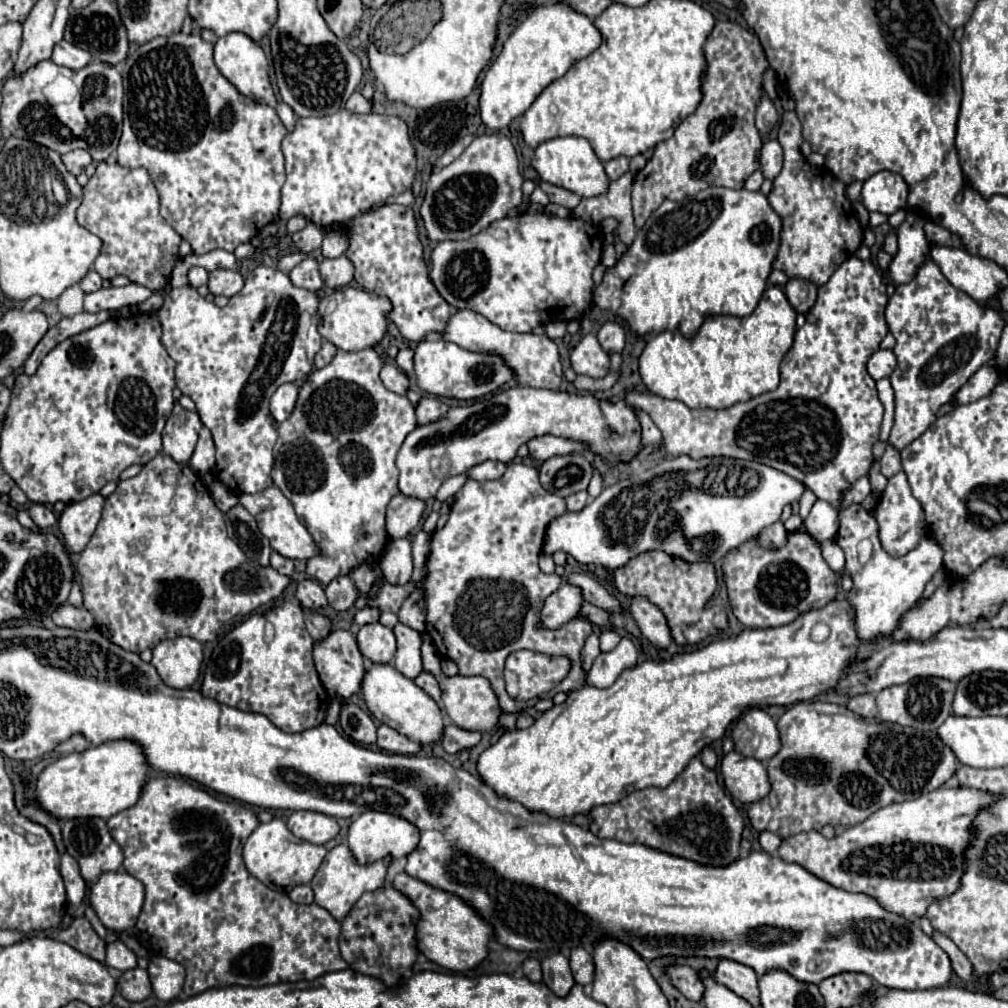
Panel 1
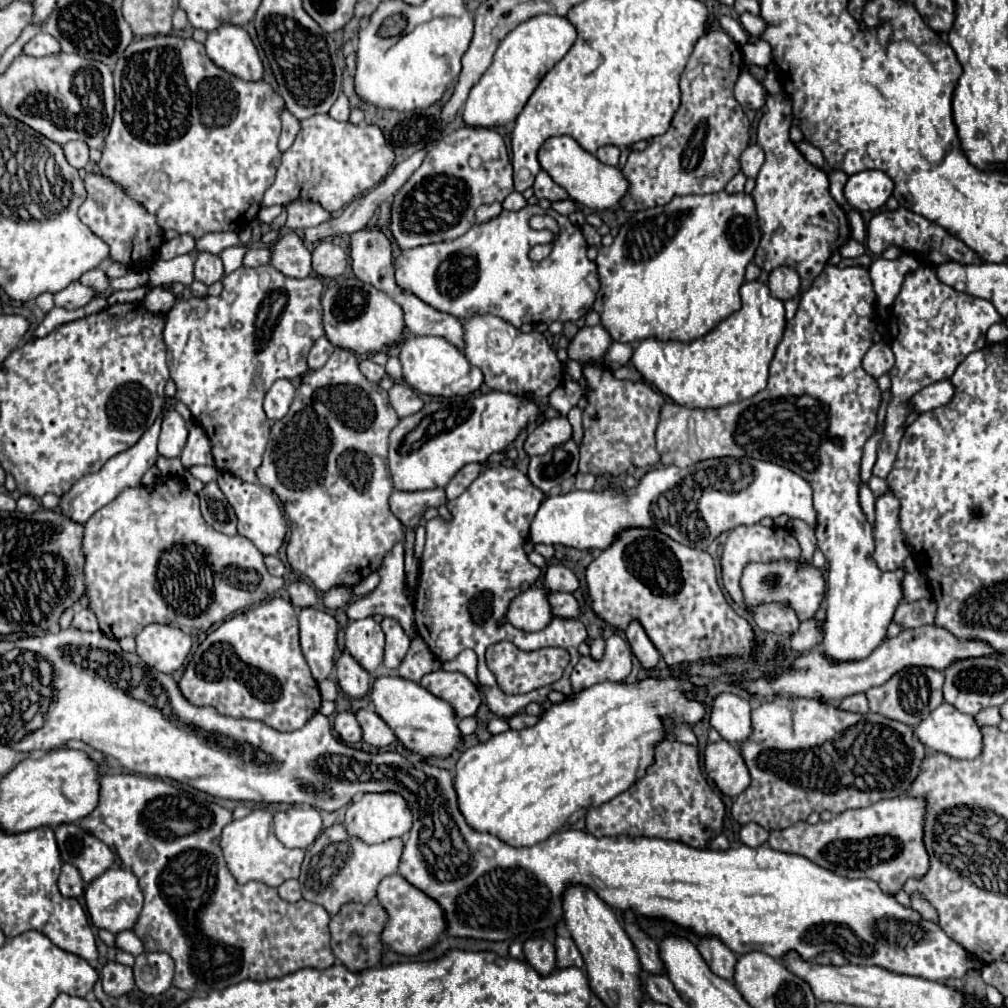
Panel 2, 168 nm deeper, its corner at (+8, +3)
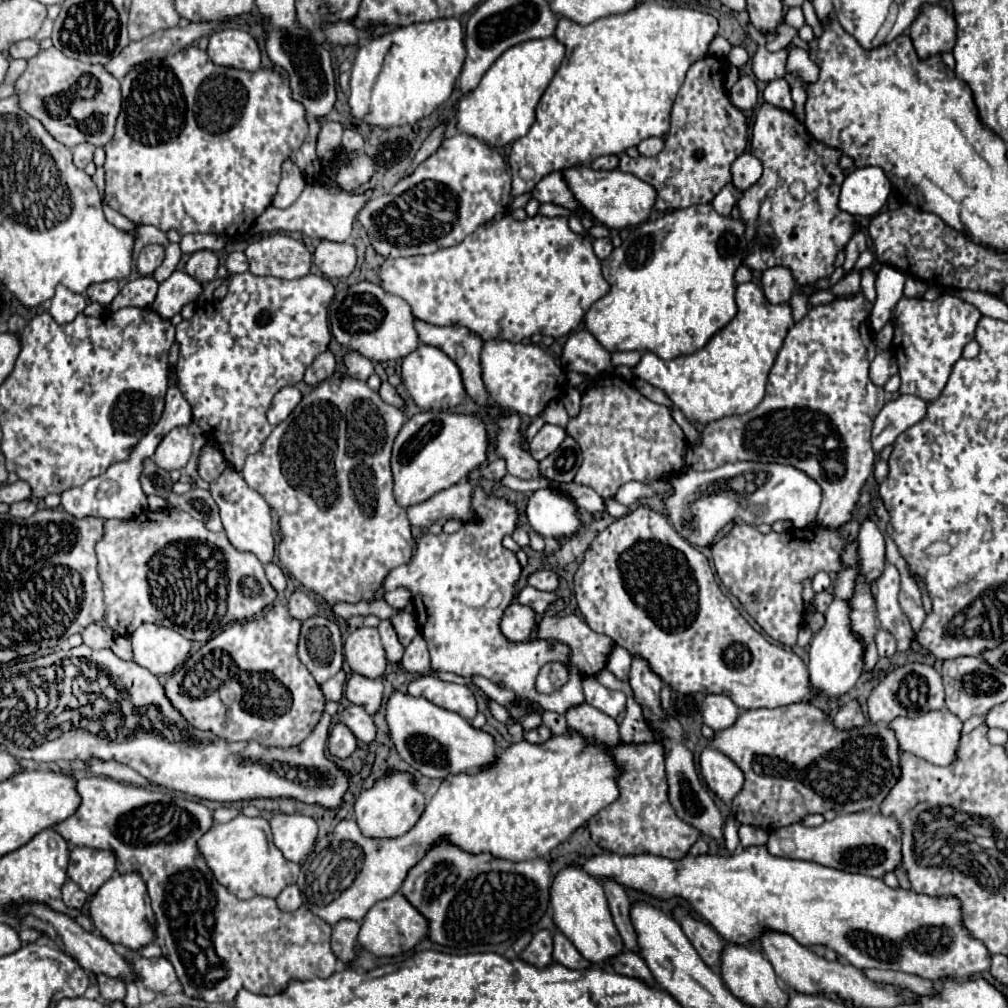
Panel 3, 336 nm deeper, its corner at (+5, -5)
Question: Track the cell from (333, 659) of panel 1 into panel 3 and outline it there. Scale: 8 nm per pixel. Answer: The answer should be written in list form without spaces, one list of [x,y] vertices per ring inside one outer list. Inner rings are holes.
[[[355,673],[347,681],[345,697],[351,703],[361,705],[369,715],[375,715],[383,701],[383,683],[381,683],[381,679],[367,679],[367,677]]]

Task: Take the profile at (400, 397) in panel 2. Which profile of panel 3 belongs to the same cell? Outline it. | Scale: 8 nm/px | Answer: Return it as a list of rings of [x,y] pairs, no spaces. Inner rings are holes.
[[[381,381],[381,387],[379,387],[379,397],[385,401],[385,403],[391,403],[395,407],[403,407],[403,399],[397,395],[395,387],[389,385],[389,381]]]

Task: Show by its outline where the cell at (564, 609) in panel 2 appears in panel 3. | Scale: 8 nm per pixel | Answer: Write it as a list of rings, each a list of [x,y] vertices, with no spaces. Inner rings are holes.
[[[525,585],[519,595],[517,595],[517,603],[531,607],[537,615],[545,613],[545,607],[549,607],[549,603],[553,603],[553,599],[557,599],[555,593],[545,593],[545,591],[537,591],[535,587]]]

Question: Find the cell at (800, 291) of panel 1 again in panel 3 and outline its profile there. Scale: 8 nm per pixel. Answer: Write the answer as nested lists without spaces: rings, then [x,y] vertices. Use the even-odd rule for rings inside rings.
[[[771,267],[763,271],[763,293],[769,303],[787,303],[797,287],[787,267]]]

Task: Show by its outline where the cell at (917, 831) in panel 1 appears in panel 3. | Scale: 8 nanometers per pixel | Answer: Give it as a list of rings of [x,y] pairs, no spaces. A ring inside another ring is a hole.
[[[875,811],[861,813],[843,813],[833,821],[825,821],[819,827],[805,827],[793,823],[771,831],[767,849],[771,855],[805,859],[825,867],[835,867],[851,873],[863,873],[871,877],[883,877],[887,871],[893,871],[901,865],[901,829],[893,817],[885,817]]]

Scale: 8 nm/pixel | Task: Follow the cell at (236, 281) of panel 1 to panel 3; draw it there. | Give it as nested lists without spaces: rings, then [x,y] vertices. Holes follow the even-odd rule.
[[[201,249],[201,251],[195,251],[191,253],[187,265],[185,265],[185,271],[195,277],[197,281],[201,283],[209,283],[215,279],[217,275],[217,255],[213,251],[207,251],[207,249]]]

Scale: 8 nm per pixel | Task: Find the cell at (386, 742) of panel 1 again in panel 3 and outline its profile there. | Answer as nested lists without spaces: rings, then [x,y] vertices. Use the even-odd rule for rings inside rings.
[[[349,705],[349,707],[345,707],[343,713],[341,713],[341,721],[343,721],[343,723],[351,729],[351,733],[353,733],[359,741],[363,741],[363,743],[371,743],[371,741],[375,739],[375,735],[377,735],[377,727],[375,727],[371,715],[365,713],[365,709],[359,707],[359,705]]]

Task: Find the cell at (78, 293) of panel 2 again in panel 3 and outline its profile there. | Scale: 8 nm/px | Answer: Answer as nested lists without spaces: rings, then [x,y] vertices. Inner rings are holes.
[[[57,285],[57,287],[55,287],[55,295],[53,295],[53,299],[51,299],[49,313],[51,313],[51,317],[55,319],[55,323],[63,325],[63,323],[73,321],[73,319],[85,309],[85,305],[87,305],[85,295],[73,293],[73,291],[69,291],[67,287]]]

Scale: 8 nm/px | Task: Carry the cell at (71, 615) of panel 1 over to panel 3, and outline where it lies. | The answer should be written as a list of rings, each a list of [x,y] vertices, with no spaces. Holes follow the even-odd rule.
[[[89,625],[83,631],[83,641],[91,649],[105,649],[109,647],[109,633],[101,625]]]

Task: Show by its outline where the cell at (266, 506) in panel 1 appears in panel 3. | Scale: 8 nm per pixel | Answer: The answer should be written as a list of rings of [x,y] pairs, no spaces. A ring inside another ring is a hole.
[[[233,467],[225,469],[213,483],[209,483],[209,493],[219,507],[219,517],[231,545],[237,551],[253,553],[261,563],[269,563],[273,557],[275,541],[273,541],[273,515],[267,501],[255,489],[251,489],[239,475],[239,471],[235,471]]]

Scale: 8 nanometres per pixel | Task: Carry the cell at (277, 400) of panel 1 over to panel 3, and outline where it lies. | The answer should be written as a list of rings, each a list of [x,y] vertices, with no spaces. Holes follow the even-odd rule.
[[[283,387],[275,397],[273,403],[267,411],[267,419],[269,423],[275,427],[279,425],[283,419],[287,419],[287,415],[299,405],[301,401],[301,391],[297,387]]]

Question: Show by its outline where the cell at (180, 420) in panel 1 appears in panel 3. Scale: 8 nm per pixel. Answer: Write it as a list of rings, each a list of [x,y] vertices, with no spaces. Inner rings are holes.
[[[175,427],[171,429],[161,443],[155,449],[153,461],[165,469],[183,469],[193,455],[193,435],[187,431],[187,427]]]

